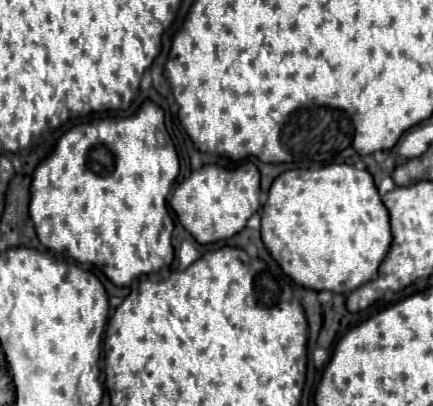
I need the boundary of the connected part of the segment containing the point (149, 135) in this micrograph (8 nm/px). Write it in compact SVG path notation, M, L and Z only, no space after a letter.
M146 101L136 117L80 123L60 137L54 153L36 167L30 189L30 219L44 249L98 267L118 287L130 287L142 275L160 273L164 265L172 263L174 223L166 211L166 197L180 165L170 139L166 147L158 147L158 131L164 131L164 113L158 105Z

